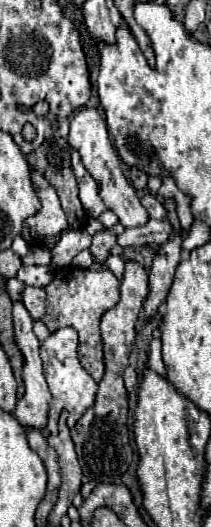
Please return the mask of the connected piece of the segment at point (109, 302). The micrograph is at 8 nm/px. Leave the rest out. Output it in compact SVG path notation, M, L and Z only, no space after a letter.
M62 268L54 270L52 282L46 286L46 314L42 322L50 332L72 326L80 336L80 364L82 368L100 382L104 374L104 358L102 358L102 340L100 340L100 316L116 306L120 298L118 278L108 270L82 270L82 268Z

